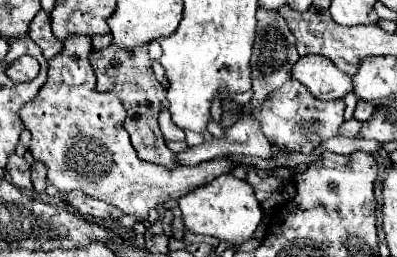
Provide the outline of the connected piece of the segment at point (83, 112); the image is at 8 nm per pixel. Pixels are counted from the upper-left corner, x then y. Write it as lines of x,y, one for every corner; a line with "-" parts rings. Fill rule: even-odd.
68,35
64,39
64,47
58,55
54,55
48,61
48,79
44,87
40,89
38,97
30,103
26,103
20,111
22,121
26,129
32,133
32,141
28,151
36,161
42,161
48,169
48,183
54,185
58,191
82,191
84,195
92,199
106,201
114,207
118,207
126,215
134,215
136,223
144,223
148,217
150,209
158,209
170,199
180,199
192,189
208,183
210,179
222,175
222,173
232,173
238,163
234,163
230,157
216,157
210,161
204,161
194,167
162,167
156,163
146,163
142,161
122,127
124,123
124,107
120,99
114,93
98,93
96,91
96,75
90,67
88,55
92,51
92,41
86,35

